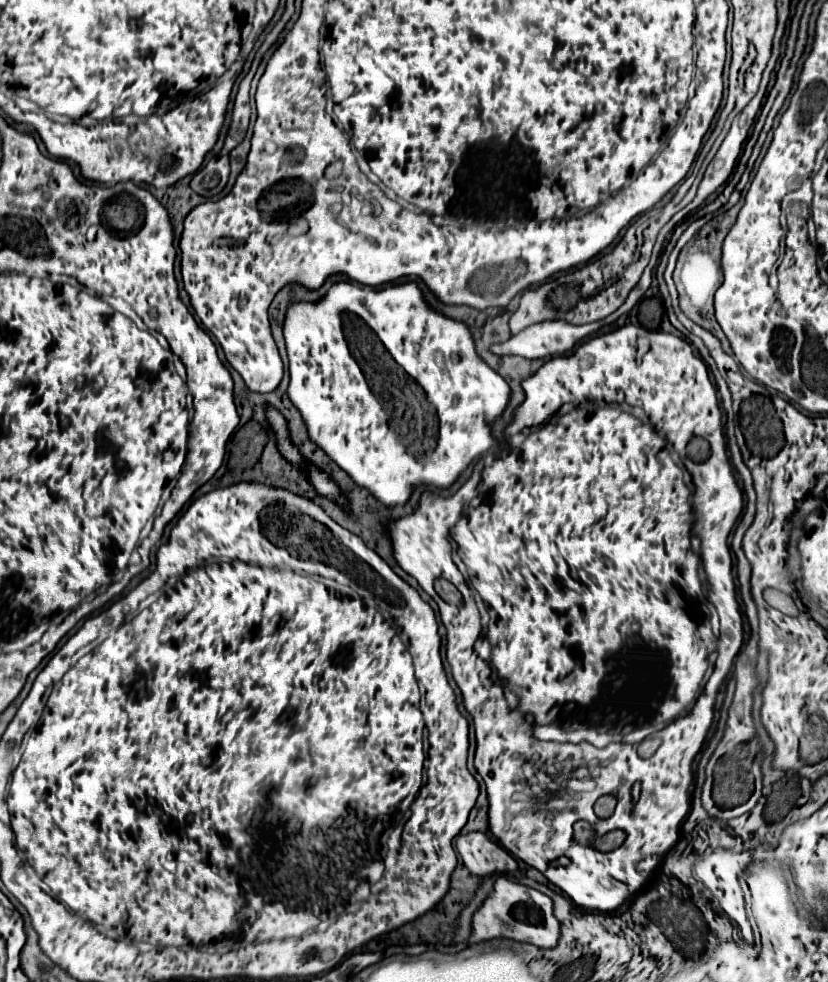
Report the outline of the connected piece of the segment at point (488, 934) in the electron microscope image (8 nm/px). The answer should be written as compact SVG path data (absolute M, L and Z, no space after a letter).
M498 878L494 892L474 914L472 936L468 942L474 944L492 938L510 938L510 940L534 944L538 948L554 948L560 940L560 924L558 918L554 916L554 902L546 894L534 888L508 882L506 878Z

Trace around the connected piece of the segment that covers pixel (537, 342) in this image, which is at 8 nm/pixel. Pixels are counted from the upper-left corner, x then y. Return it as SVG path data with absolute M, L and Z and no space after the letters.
M544 320L514 334L506 344L494 344L492 352L498 352L502 356L516 354L530 360L556 356L556 354L564 354L566 350L572 350L576 342L580 342L584 336L592 334L600 326L602 322L576 326L564 320Z

